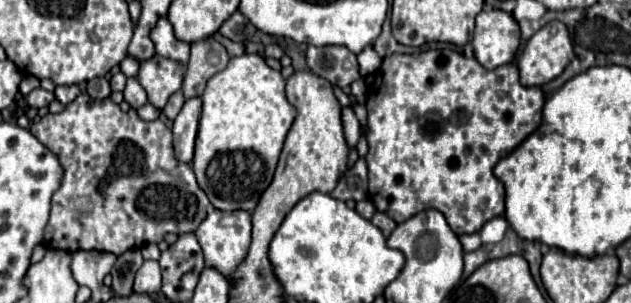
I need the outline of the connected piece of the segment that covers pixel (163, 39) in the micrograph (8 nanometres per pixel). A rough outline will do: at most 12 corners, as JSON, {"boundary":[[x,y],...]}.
{"boundary":[[158,17],[150,39],[158,55],[186,63],[190,43],[176,39],[166,17]]}

